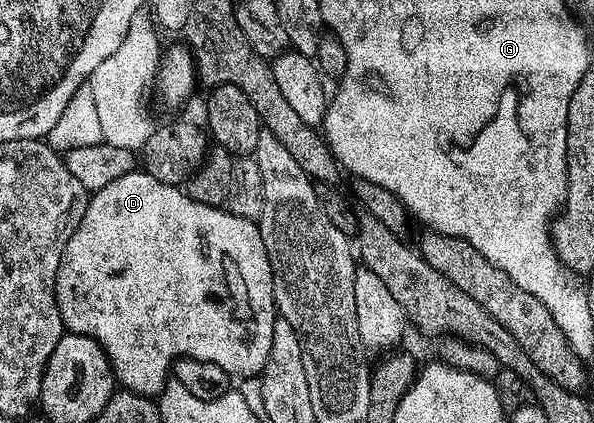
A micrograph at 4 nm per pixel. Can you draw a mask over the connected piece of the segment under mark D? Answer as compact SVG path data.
M134 169L123 173L111 185L103 185L103 189L92 192L89 204L75 229L71 233L71 241L67 241L67 249L63 249L63 257L59 261L59 273L55 277L55 297L59 305L61 320L66 332L70 335L91 337L105 350L109 364L113 370L113 378L126 391L137 395L156 397L165 388L171 375L171 368L178 359L198 359L211 361L211 365L219 365L231 377L237 375L241 379L260 376L267 365L267 357L271 353L271 333L273 320L277 315L277 304L273 301L273 274L271 261L267 257L267 245L263 245L261 228L252 219L235 216L225 207L199 205L180 186L163 181L155 181L143 169Z

